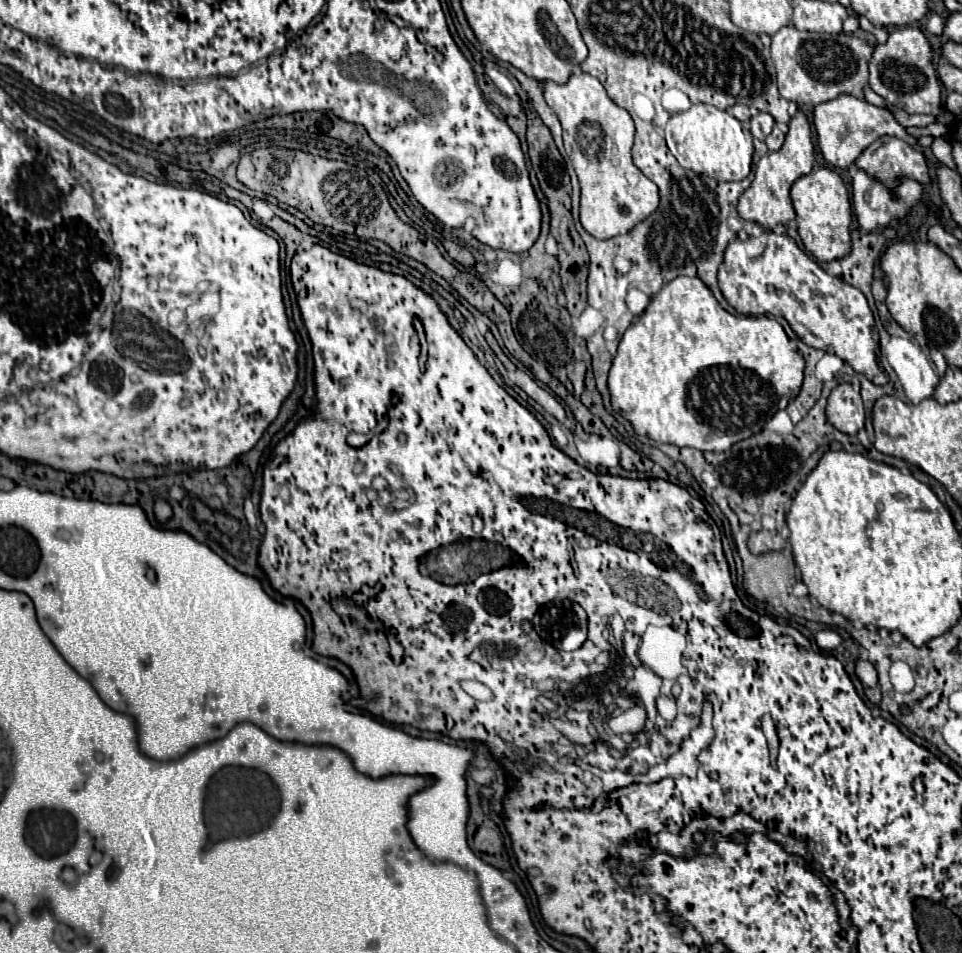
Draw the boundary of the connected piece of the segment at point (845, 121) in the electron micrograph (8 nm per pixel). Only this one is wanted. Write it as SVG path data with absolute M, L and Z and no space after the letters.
M840 95L832 101L816 105L814 107L814 127L818 133L818 145L820 145L824 159L828 163L832 163L834 167L840 167L840 169L850 167L858 159L858 155L872 141L876 141L882 135L894 135L898 139L908 141L910 145L916 145L916 139L910 137L902 125L896 123L892 113L888 113L886 109L870 105L868 101L860 101L852 95Z

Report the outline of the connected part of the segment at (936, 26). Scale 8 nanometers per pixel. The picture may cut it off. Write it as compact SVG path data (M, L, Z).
M930 13L928 23L926 23L926 29L932 35L942 35L942 31L944 31L944 19L940 15L936 15L936 13Z

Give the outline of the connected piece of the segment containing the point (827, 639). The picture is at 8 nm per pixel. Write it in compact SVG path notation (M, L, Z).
M822 629L816 633L816 645L824 651L834 651L842 643L842 637L832 629Z

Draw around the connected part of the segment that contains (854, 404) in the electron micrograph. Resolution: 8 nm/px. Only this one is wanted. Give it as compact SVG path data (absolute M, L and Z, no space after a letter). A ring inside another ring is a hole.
M840 383L836 389L832 389L826 405L826 419L846 435L856 435L864 427L862 397L850 383Z

